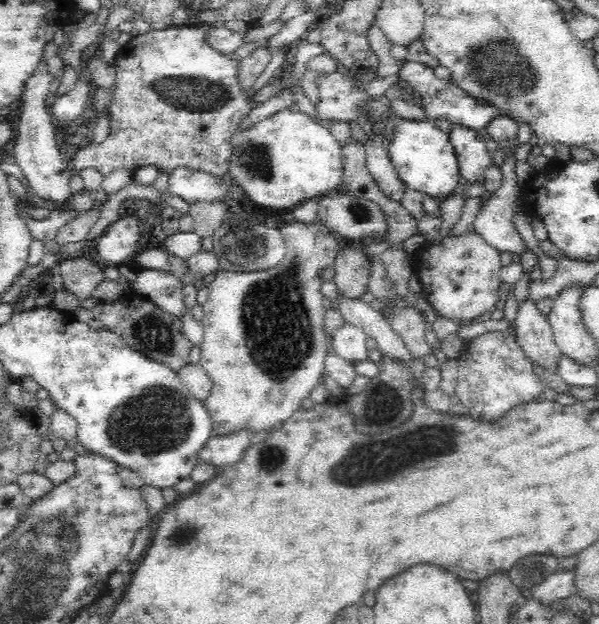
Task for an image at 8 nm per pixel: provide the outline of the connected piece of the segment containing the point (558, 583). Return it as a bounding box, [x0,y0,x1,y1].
[531,570,582,603]

